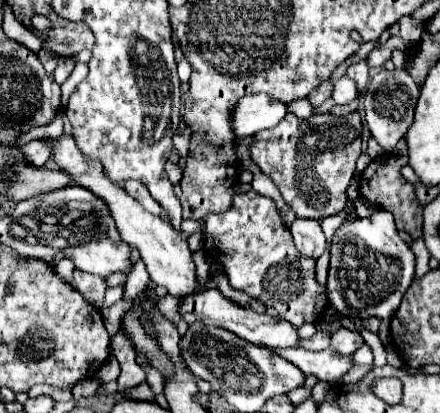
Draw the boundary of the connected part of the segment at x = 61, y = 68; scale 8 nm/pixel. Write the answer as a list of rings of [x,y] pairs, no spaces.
[[[60,57],[53,73],[56,83],[61,86],[71,75],[74,67],[75,62],[72,58]]]

